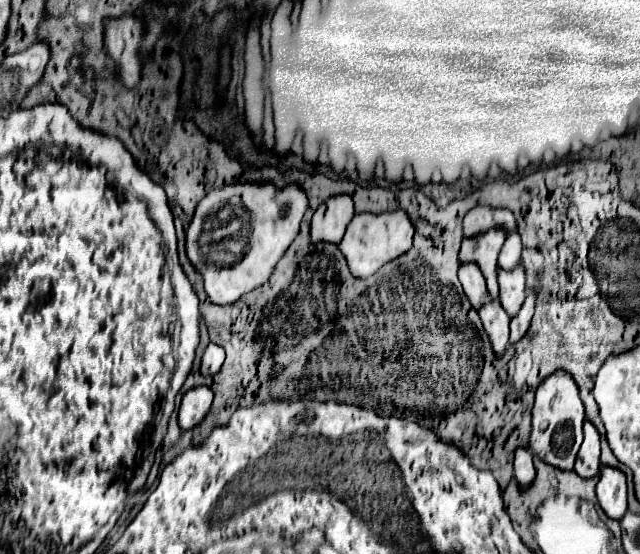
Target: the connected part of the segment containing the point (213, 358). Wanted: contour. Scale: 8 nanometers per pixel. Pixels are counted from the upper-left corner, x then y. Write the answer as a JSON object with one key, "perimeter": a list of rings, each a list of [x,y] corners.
{"perimeter":[[[209,344],[207,350],[205,350],[205,354],[203,354],[203,358],[201,358],[199,372],[201,372],[203,376],[215,376],[215,374],[219,372],[223,360],[225,360],[223,348],[217,346],[217,344]]]}

